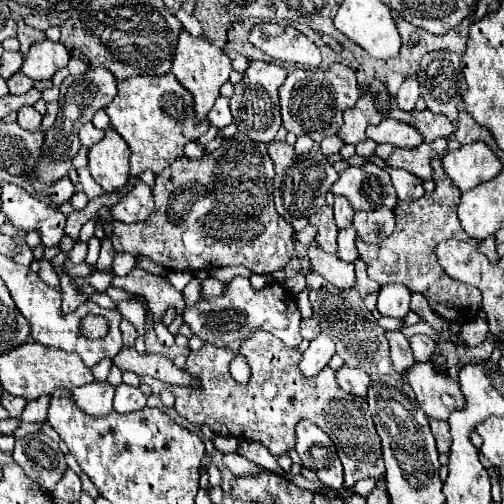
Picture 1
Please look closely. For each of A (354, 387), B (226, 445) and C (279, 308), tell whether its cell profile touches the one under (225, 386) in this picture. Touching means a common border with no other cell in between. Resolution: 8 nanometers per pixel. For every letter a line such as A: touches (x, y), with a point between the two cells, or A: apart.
A: touches (344, 389)
B: touches (229, 436)
C: touches (271, 334)

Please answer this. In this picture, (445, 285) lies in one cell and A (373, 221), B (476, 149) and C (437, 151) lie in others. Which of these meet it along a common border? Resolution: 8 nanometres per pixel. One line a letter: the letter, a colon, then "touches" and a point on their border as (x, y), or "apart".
A: touches (386, 236)
B: touches (449, 177)
C: touches (432, 166)

